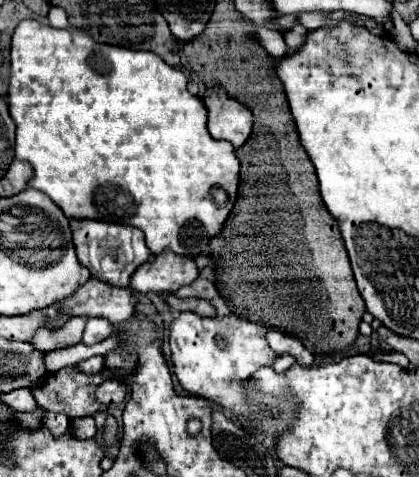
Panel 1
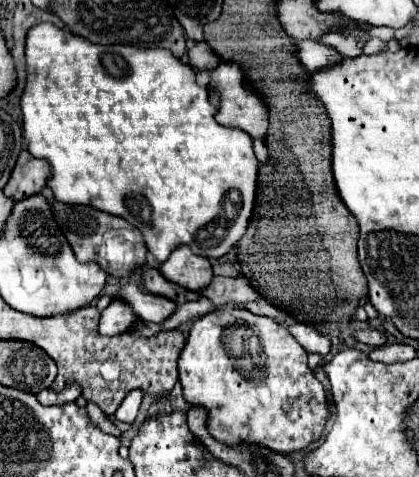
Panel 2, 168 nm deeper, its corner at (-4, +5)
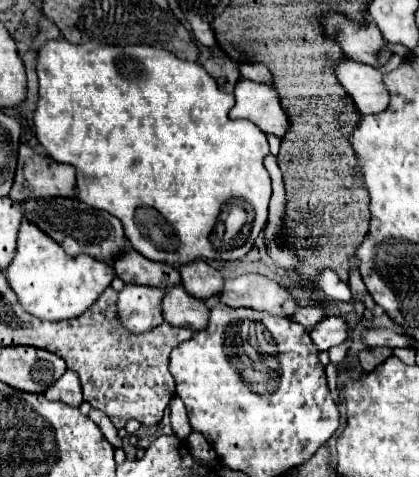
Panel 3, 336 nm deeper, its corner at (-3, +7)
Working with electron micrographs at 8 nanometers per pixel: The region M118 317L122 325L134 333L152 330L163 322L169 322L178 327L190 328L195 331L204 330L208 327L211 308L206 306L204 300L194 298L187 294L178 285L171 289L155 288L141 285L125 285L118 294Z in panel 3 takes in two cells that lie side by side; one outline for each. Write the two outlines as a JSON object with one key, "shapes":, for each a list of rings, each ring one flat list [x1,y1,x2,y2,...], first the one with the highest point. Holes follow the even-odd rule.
{"shapes":[[[125,285,118,294,118,317,134,333,152,330,163,324,162,302,170,293,167,288]],[[182,285,171,288,162,302,165,322,195,331,208,327,210,313,211,308,206,306,206,302,187,294]]]}

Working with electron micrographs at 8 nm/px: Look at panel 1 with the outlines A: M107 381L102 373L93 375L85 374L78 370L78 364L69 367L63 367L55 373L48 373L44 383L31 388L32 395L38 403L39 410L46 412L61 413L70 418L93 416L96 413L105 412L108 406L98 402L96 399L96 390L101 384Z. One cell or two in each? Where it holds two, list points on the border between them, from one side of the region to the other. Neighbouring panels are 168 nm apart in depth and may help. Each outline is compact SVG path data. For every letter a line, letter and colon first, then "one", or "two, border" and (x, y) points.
A: one

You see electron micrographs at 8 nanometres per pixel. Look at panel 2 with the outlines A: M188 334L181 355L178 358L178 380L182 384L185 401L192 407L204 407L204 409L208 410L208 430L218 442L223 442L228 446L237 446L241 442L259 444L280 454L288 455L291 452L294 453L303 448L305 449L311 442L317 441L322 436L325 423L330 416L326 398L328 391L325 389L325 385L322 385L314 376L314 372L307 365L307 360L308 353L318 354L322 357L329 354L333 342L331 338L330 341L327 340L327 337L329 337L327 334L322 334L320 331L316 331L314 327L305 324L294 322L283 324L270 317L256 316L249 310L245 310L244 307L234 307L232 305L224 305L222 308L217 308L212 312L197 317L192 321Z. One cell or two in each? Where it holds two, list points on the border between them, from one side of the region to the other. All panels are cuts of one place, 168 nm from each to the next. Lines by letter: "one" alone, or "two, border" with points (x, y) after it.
A: two, border (286, 324), (285, 329), (308, 352)

